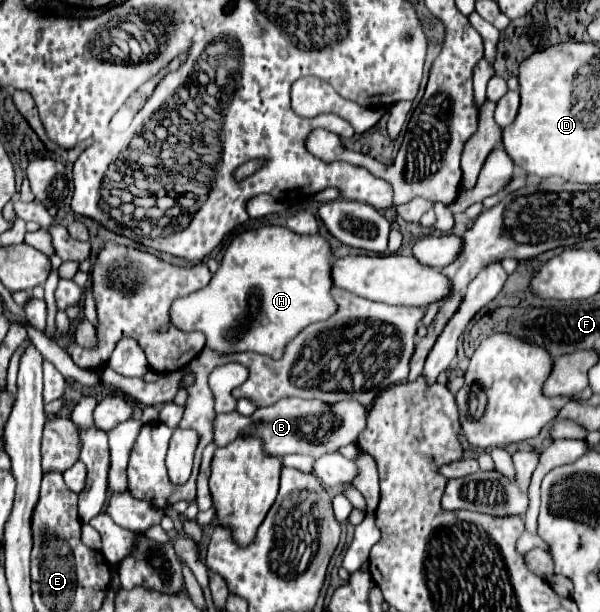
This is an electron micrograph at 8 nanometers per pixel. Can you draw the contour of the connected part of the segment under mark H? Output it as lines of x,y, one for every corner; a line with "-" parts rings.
262,226
258,230
242,232
228,246
218,272
210,284
198,292
174,300
170,308
172,324
180,330
200,330
206,334
206,346
228,354
228,352
258,352
272,358
282,358
286,344
302,332
302,328
328,320
338,304
332,300
332,246
320,234
298,236
284,226

